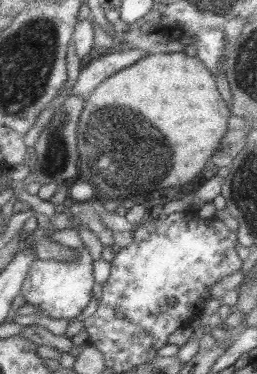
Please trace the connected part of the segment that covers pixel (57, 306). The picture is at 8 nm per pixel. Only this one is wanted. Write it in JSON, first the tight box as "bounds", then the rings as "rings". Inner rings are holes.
{"bounds":[19,229,94,321],"rings":[[[75,229],[55,230],[54,233],[46,233],[46,235],[51,242],[57,242],[61,246],[75,250],[78,258],[70,263],[45,262],[37,258],[32,260],[19,289],[19,294],[25,299],[25,304],[37,308],[37,316],[49,316],[55,318],[55,320],[64,318],[73,321],[81,310],[87,306],[89,298],[92,297],[91,288],[93,288],[94,281],[91,275],[93,270],[91,263],[93,260],[91,260],[85,245],[81,243]]]}

